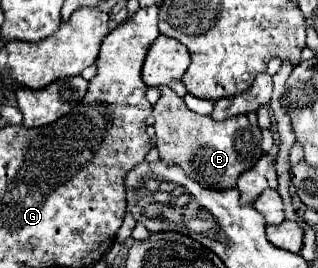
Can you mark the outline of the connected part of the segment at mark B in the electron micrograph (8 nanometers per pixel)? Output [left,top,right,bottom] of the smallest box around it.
[153,88,263,190]

